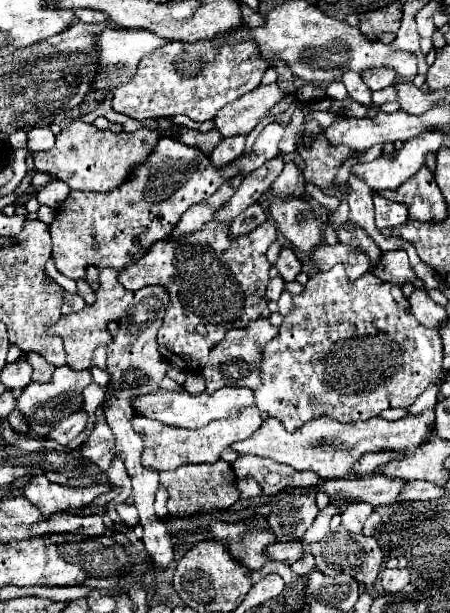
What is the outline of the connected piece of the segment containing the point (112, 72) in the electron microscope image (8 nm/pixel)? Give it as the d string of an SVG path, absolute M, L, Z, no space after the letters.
M110 21L106 25L106 29L102 33L94 35L94 47L98 53L98 69L92 77L90 83L90 93L112 93L116 87L128 83L134 73L138 71L138 63L142 57L146 57L148 53L152 53L154 49L166 45L168 41L158 37L156 33L148 31L148 29L118 29L114 27Z

